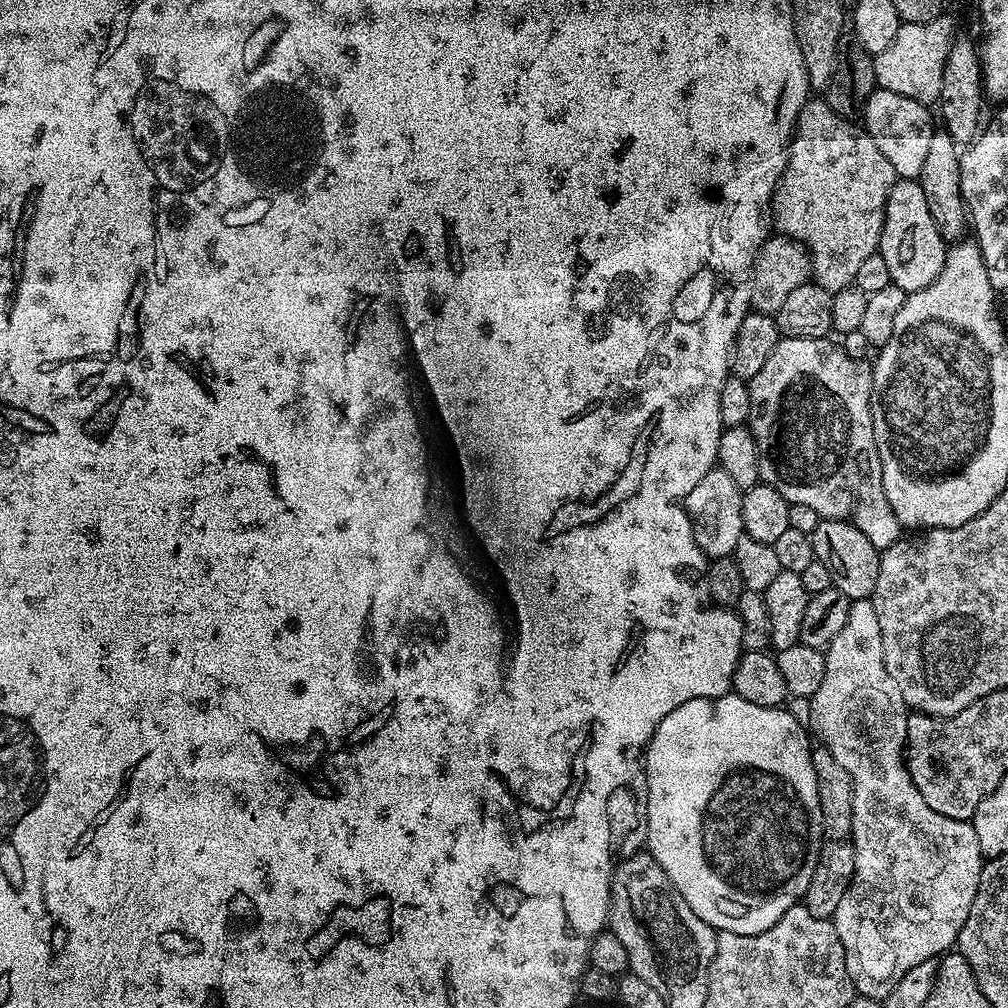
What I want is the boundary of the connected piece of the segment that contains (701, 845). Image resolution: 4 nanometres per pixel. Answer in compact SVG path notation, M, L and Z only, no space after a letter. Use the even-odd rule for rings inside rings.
M729 694L718 696L714 700L698 698L687 700L678 706L678 710L670 710L666 718L654 730L648 747L644 750L644 781L648 787L648 806L646 809L646 828L648 824L647 851L666 870L666 878L682 894L686 906L702 918L710 927L720 932L734 934L762 934L762 930L770 930L786 910L801 903L806 890L811 886L816 873L816 864L820 861L820 849L823 848L824 823L822 822L822 806L818 798L818 778L814 774L812 761L813 741L810 732L787 712L787 707L767 708L754 706L754 702L746 702L746 698Z

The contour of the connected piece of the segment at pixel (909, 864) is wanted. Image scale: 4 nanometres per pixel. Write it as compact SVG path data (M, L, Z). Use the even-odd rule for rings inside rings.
M871 599L852 601L850 618L846 626L842 626L838 638L828 644L824 661L826 674L822 686L810 697L810 728L815 739L828 748L842 770L850 774L854 786L851 839L854 874L846 894L842 894L842 902L838 902L834 923L838 938L842 938L846 970L857 993L882 1002L906 970L914 970L918 962L944 956L955 945L966 914L970 914L974 894L978 894L986 857L978 846L978 834L974 834L971 823L946 818L938 814L938 810L930 810L926 798L918 794L918 786L914 786L910 778L906 763L906 726L910 709L886 670L882 658L882 630L878 630L878 614L874 614Z

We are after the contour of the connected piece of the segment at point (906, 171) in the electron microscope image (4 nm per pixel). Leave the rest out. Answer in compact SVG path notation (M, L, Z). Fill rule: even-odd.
M877 88L864 103L862 127L870 134L870 138L874 138L874 146L882 150L890 166L894 166L899 179L919 180L926 154L930 154L930 138L934 138L937 131L932 125L932 116L934 120L934 112L929 105L914 98L905 98L902 94L894 94L894 90L885 88Z

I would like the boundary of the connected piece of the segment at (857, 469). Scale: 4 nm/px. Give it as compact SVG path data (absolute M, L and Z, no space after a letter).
M789 336L782 338L778 346L774 346L774 354L766 358L766 366L754 374L754 378L748 381L750 390L750 414L747 426L754 434L754 442L758 446L758 470L763 483L774 486L782 498L786 498L789 504L801 504L818 510L821 518L826 520L844 520L847 524L853 524L878 550L883 550L892 545L895 540L901 539L902 526L890 508L890 502L886 498L886 490L882 486L882 462L878 458L878 446L874 442L874 418L872 417L872 364L868 360L850 358L850 354L844 352L839 343L831 344L831 339L811 340L810 338L798 338Z

